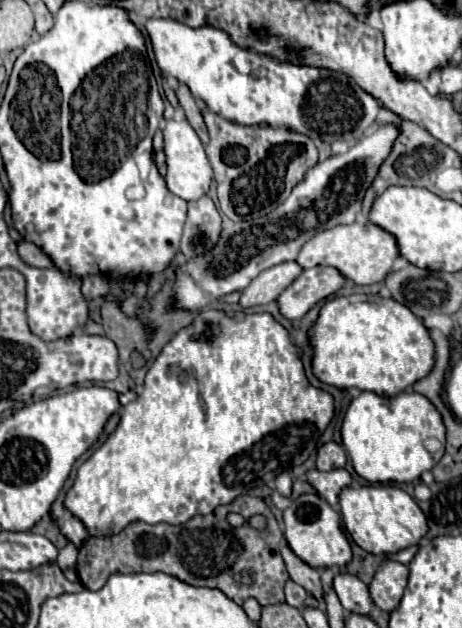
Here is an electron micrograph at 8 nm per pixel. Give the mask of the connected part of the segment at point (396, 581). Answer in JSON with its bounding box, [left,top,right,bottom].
[370,562,408,612]

